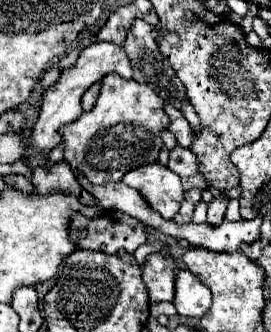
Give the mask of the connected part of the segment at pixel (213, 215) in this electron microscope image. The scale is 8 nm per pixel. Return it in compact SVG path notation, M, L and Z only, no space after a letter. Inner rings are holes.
M218 197L208 205L208 223L212 223L216 227L216 223L224 221L224 211L228 207L228 199L226 197Z

